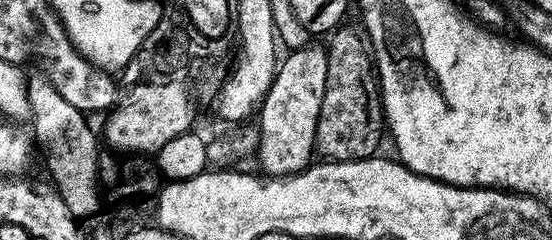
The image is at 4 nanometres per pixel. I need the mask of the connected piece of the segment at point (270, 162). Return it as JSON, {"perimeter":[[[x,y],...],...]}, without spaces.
{"perimeter":[[[313,41],[308,47],[289,51],[286,59],[284,56],[280,60],[277,74],[259,104],[261,123],[255,127],[258,131],[255,159],[261,162],[260,170],[266,176],[294,175],[314,162],[317,118],[327,89],[327,53],[325,47],[317,43],[320,42]]]}

